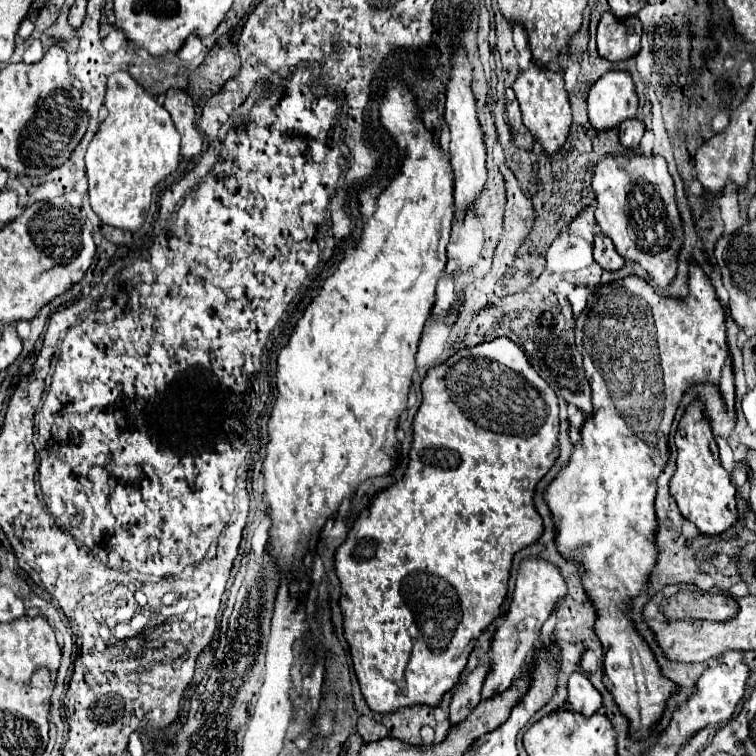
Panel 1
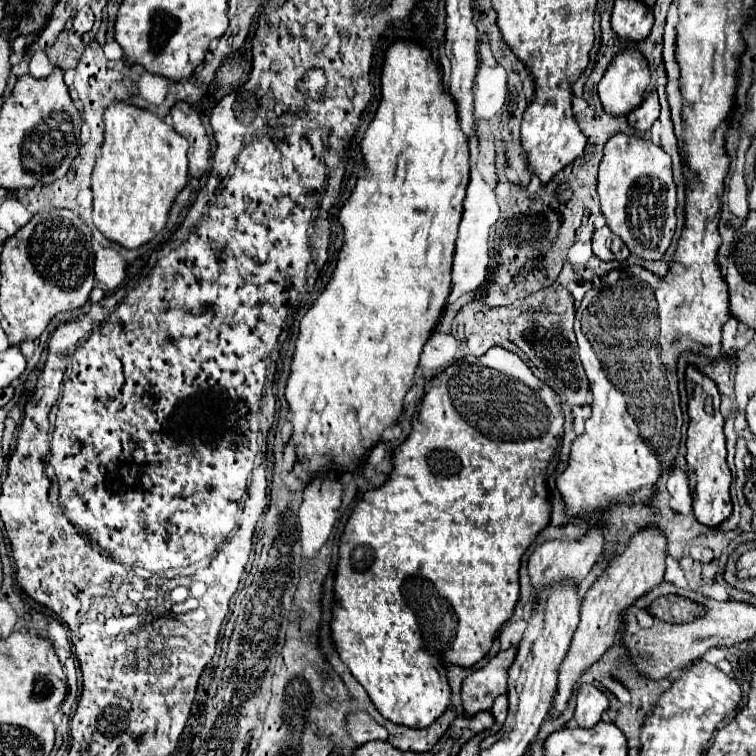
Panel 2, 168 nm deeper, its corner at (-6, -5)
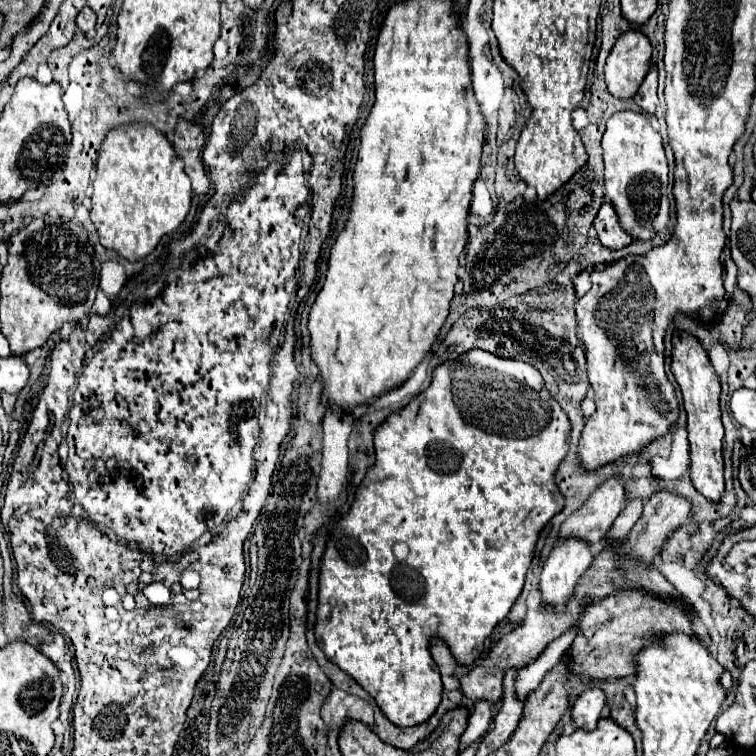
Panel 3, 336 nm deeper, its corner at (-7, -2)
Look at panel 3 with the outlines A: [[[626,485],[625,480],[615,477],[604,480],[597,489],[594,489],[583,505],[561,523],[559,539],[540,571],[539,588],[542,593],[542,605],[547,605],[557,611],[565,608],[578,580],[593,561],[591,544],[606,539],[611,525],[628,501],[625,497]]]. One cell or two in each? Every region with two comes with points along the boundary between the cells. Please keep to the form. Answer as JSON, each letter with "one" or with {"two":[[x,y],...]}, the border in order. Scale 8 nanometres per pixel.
{"A":{"two":[[559,538],[576,536],[591,543]]}}

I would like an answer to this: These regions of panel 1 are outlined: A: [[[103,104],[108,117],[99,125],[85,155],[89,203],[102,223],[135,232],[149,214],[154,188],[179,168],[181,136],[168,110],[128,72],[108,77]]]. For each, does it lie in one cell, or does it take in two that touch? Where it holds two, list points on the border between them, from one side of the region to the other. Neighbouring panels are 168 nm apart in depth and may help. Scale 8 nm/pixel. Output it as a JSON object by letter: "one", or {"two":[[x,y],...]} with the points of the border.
{"A":"one"}

